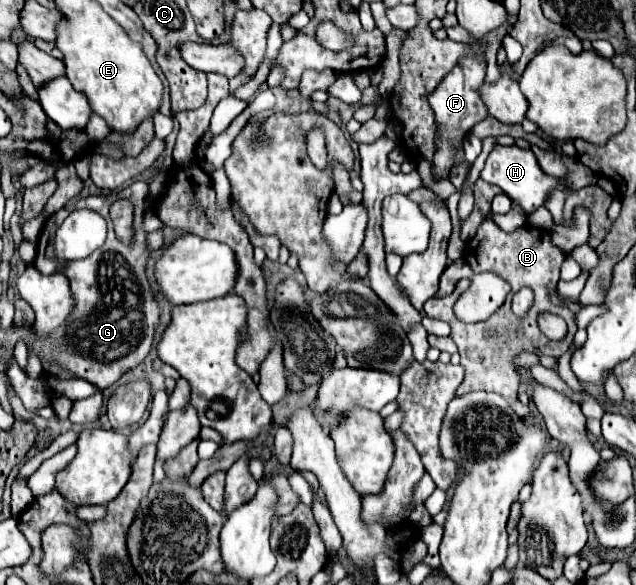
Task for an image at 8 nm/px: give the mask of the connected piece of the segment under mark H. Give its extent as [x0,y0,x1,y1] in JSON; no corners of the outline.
[481,144,565,214]

